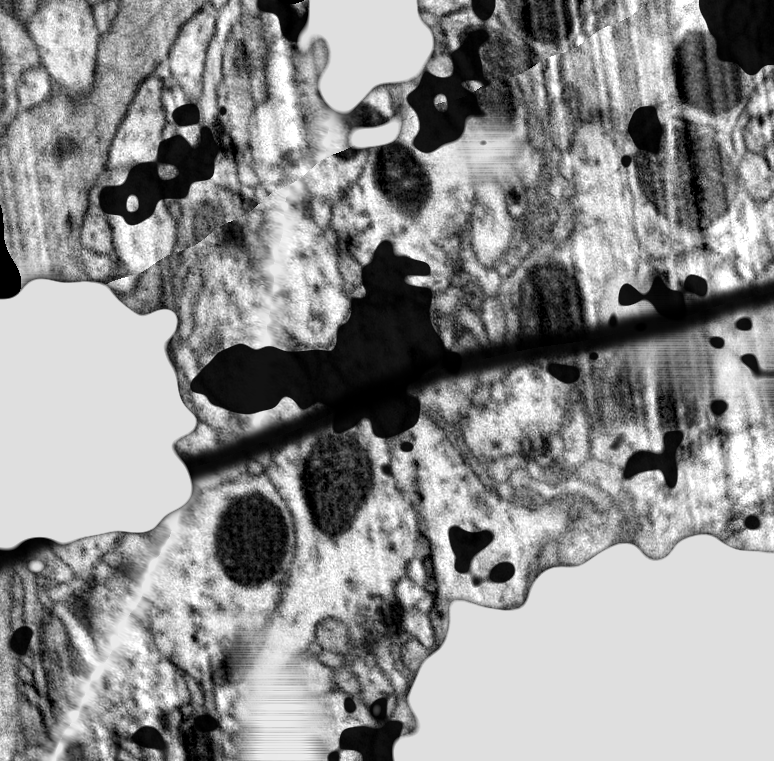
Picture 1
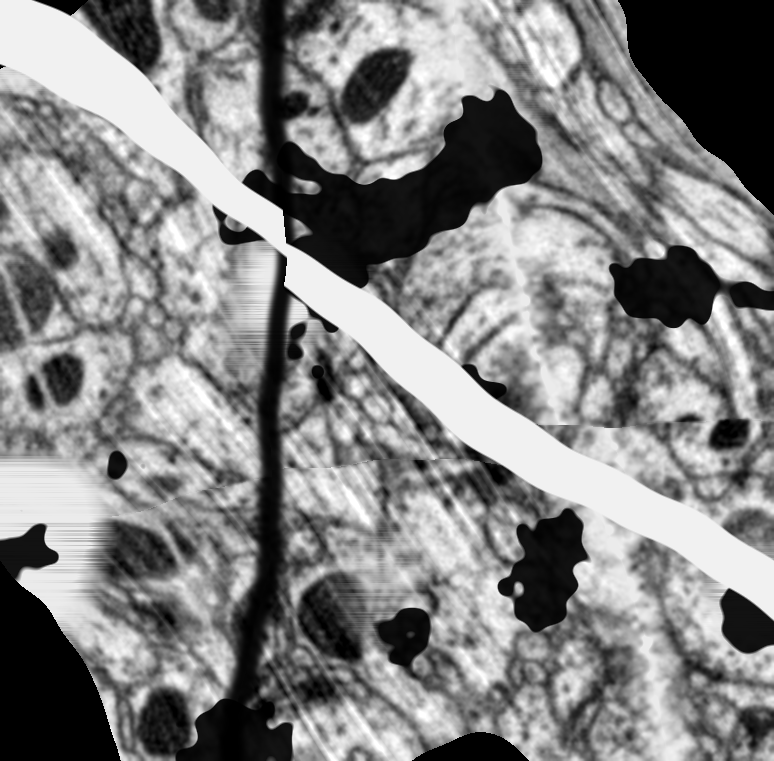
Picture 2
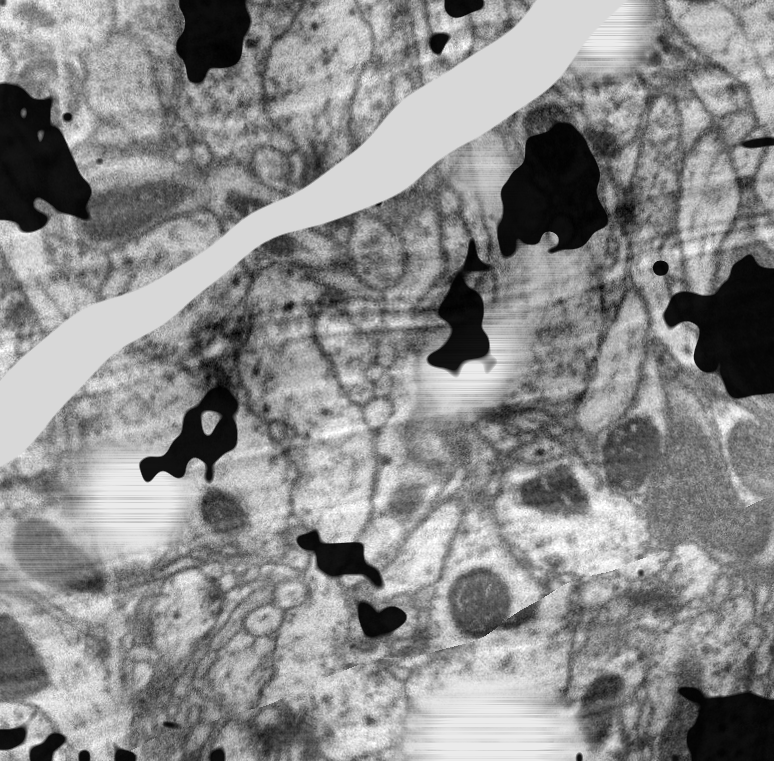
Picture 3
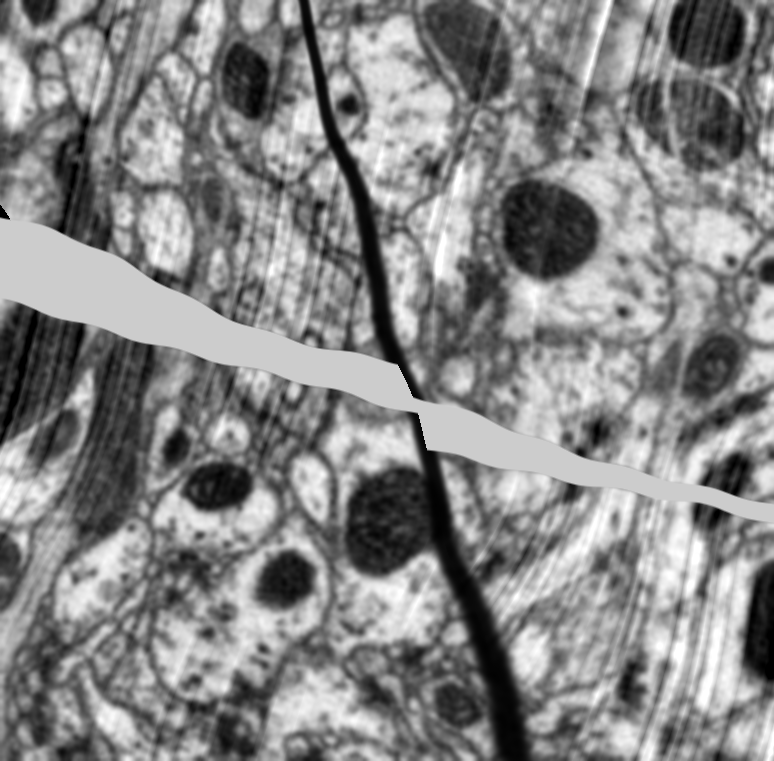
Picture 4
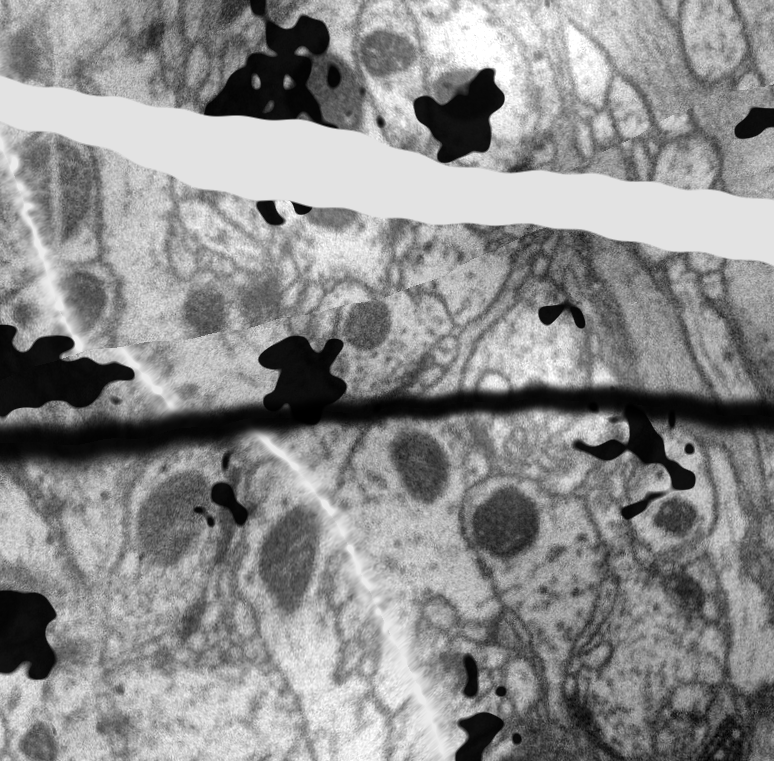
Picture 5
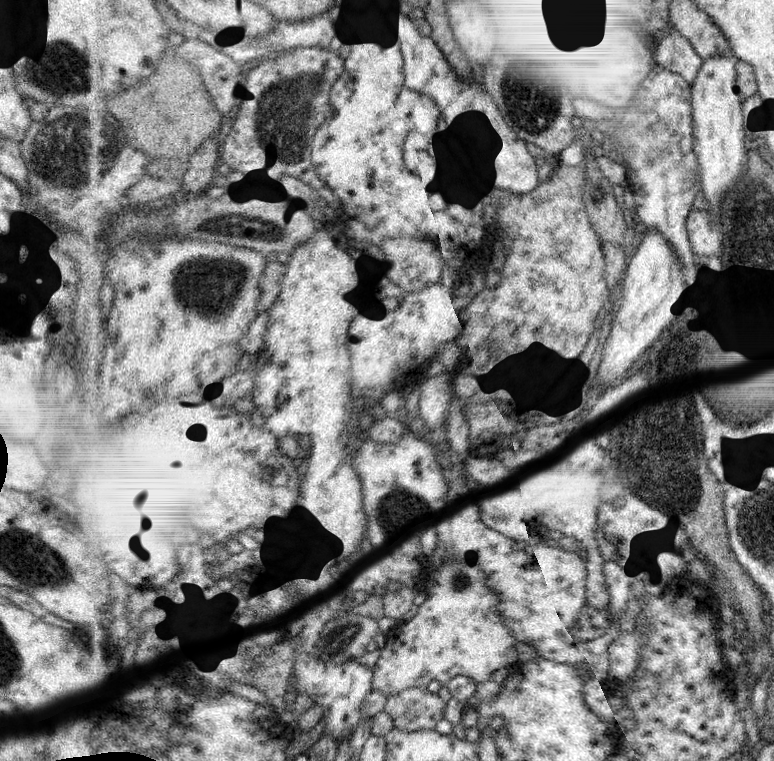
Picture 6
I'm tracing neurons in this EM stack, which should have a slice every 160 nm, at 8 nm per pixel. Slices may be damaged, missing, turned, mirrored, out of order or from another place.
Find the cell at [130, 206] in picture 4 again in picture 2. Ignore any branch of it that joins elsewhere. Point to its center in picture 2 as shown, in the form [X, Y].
[616, 103]

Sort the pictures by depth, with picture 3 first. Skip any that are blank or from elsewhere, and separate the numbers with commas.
3, 6, 4, 1, 5, 2

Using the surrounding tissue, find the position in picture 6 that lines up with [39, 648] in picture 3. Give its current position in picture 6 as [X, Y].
[10, 644]

